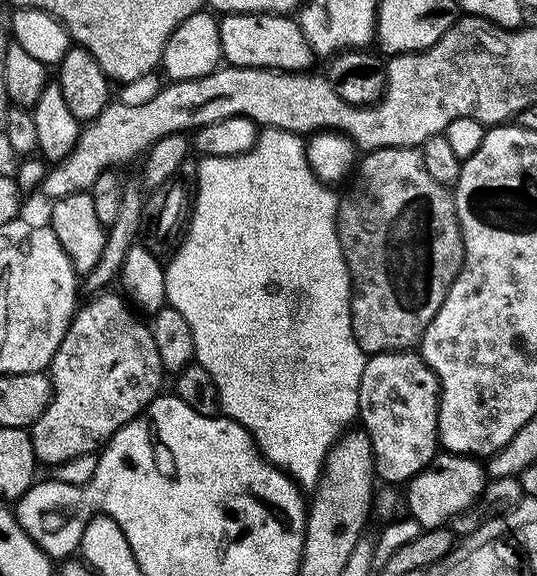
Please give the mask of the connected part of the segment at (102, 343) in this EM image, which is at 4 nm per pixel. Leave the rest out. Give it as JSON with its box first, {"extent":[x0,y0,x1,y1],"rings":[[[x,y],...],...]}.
{"extent":[32,290,166,466],"rings":[[[112,290],[93,295],[79,305],[50,365],[52,397],[40,417],[32,423],[32,445],[41,465],[55,466],[82,454],[99,453],[122,426],[139,416],[157,396],[161,395],[166,379],[158,346],[154,346],[152,329],[134,311],[133,305],[123,295],[115,296]]]}

